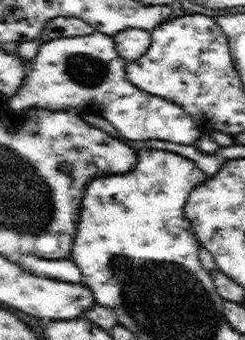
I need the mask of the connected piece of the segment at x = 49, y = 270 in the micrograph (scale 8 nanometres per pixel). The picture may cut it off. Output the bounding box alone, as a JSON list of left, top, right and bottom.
[16,254,83,283]

